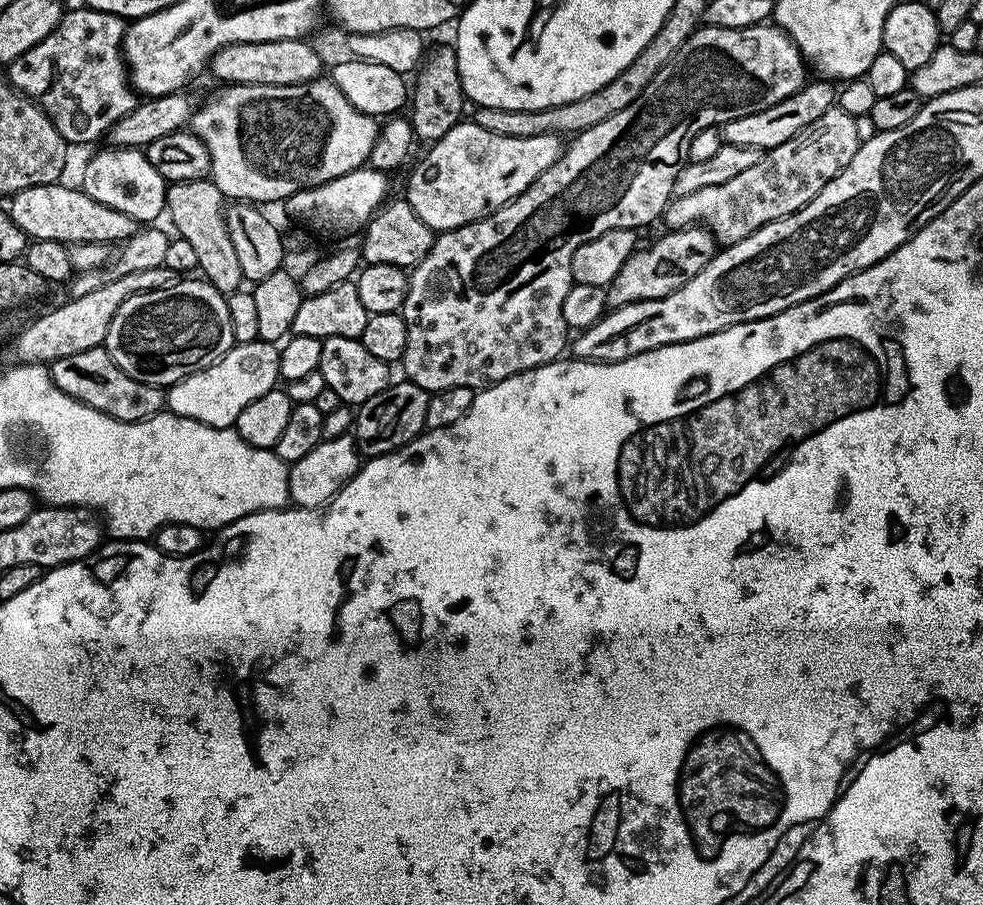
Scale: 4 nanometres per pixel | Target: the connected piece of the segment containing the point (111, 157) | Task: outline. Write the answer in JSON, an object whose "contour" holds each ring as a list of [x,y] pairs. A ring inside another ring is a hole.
{"contour":[[[104,146],[84,164],[84,184],[82,191],[94,202],[102,202],[102,206],[110,206],[114,210],[122,210],[122,214],[130,214],[137,222],[156,222],[165,215],[165,200],[169,185],[150,166],[147,155],[138,148],[118,148]]]}

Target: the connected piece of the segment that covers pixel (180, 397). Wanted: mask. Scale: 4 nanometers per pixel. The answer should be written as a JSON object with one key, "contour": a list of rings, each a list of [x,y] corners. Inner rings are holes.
{"contour":[[[261,339],[245,344],[233,343],[230,351],[221,360],[171,385],[166,392],[166,408],[176,416],[209,424],[211,428],[230,428],[235,425],[238,414],[242,414],[242,410],[246,410],[246,406],[250,406],[254,398],[262,398],[262,394],[277,387],[279,380],[280,348],[275,343]]]}

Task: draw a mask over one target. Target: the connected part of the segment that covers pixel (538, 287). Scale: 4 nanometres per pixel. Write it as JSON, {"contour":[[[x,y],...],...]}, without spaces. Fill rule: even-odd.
{"contour":[[[765,22],[758,26],[750,26],[746,30],[726,30],[725,28],[710,28],[701,26],[654,74],[654,82],[638,94],[637,100],[630,102],[626,110],[621,110],[619,114],[614,114],[614,118],[606,118],[606,122],[598,122],[598,126],[590,126],[590,130],[575,133],[572,140],[567,141],[566,147],[561,151],[557,160],[546,169],[541,176],[536,179],[531,186],[522,194],[518,194],[510,203],[503,204],[496,212],[489,216],[483,216],[481,220],[470,222],[461,228],[455,228],[449,232],[441,232],[433,239],[432,249],[418,262],[415,268],[411,269],[408,277],[408,293],[404,299],[402,315],[406,322],[406,350],[402,367],[403,375],[411,380],[413,384],[422,386],[422,390],[427,392],[441,392],[451,388],[470,388],[479,390],[491,388],[493,384],[502,382],[514,374],[522,374],[531,368],[537,368],[543,364],[549,364],[552,360],[559,360],[565,355],[570,344],[570,329],[567,322],[562,318],[562,302],[566,302],[566,294],[572,289],[572,275],[570,274],[570,258],[574,258],[574,250],[582,246],[590,238],[598,238],[598,234],[606,234],[606,230],[615,228],[634,228],[643,230],[647,224],[659,221],[664,215],[668,201],[673,199],[672,190],[674,188],[674,178],[678,178],[682,162],[688,160],[690,142],[694,134],[698,134],[707,128],[715,128],[730,123],[734,118],[742,118],[746,114],[755,112],[765,112],[770,106],[782,102],[786,98],[803,88],[806,83],[804,77],[806,61],[800,54],[800,48],[793,42],[779,26],[773,26]]]}

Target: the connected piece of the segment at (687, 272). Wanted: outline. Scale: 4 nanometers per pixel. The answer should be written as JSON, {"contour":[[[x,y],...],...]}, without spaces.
{"contour":[[[703,226],[673,228],[665,233],[665,236],[658,237],[649,248],[639,247],[632,253],[626,266],[618,270],[614,282],[608,284],[604,294],[609,309],[674,294],[674,290],[686,286],[686,282],[690,282],[690,278],[694,278],[698,270],[708,265],[718,251],[716,237]]]}

